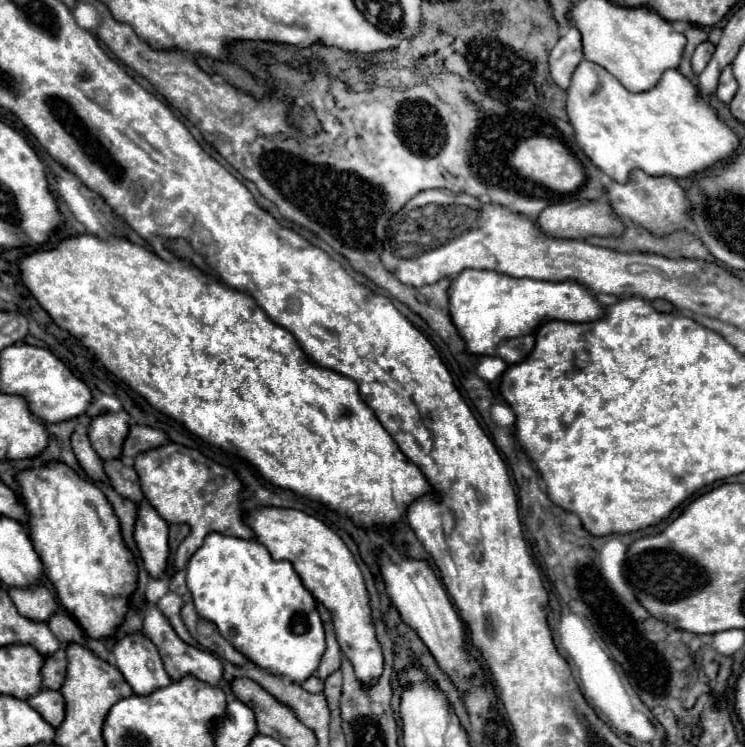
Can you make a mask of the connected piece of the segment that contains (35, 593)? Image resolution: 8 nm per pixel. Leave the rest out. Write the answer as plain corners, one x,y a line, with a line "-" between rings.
33,586
25,590
9,590
13,604
17,606
19,614
33,620
33,622
49,622
51,616
59,612
59,604
53,594
45,586

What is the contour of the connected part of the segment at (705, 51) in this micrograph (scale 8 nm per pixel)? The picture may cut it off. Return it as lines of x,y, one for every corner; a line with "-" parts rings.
703,42
703,44
697,46
697,50
695,50
693,58
691,58
691,66
693,66
693,72
695,72
695,74
701,74
701,72
703,72
703,68
705,68
707,62
711,60
713,52
715,52
715,46
713,46
711,42

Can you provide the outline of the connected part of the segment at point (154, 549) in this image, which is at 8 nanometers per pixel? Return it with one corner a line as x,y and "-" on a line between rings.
147,500
139,506
139,516
135,524
135,542
141,552
145,570
153,578
165,578
167,558
169,558
169,524
147,504

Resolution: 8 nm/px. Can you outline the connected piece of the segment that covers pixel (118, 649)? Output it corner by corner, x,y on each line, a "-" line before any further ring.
143,634
125,636
115,644
115,664
133,688
137,696
149,696
157,688
171,684
169,674
163,668
161,656
155,644

